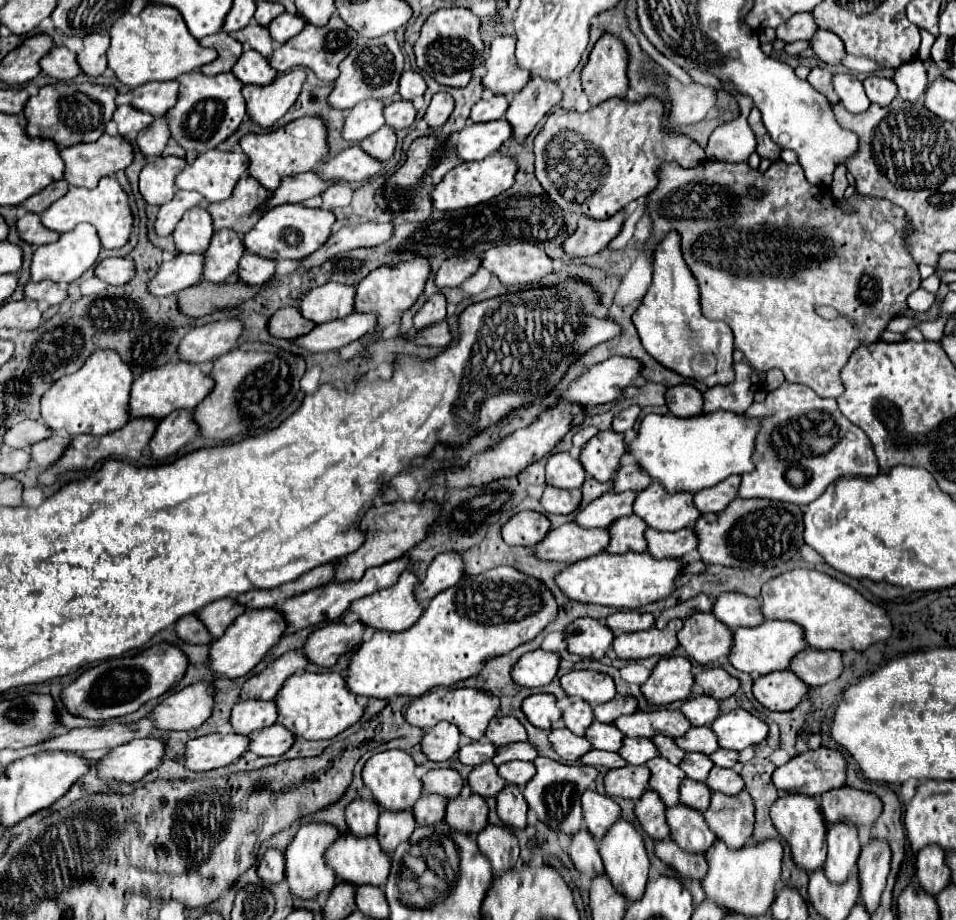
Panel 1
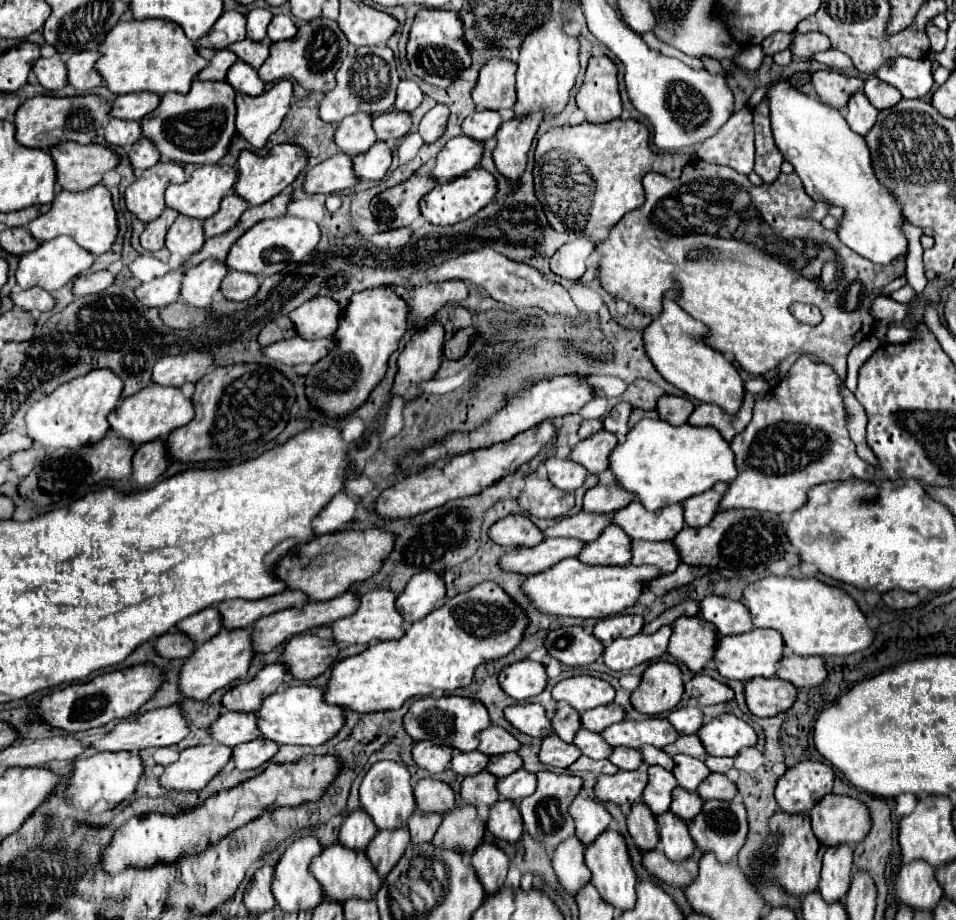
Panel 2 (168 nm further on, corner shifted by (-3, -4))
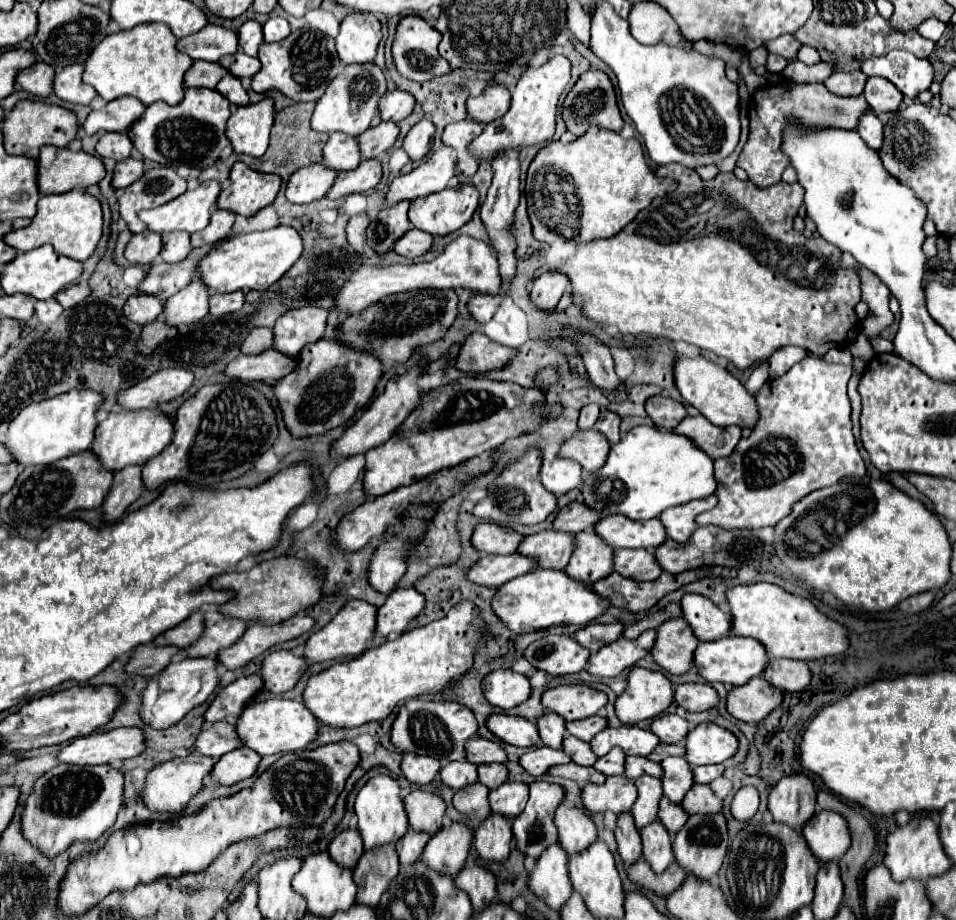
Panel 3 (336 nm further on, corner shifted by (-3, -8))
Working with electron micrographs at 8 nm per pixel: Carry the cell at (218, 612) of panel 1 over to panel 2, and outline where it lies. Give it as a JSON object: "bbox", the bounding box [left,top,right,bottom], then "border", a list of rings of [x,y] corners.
{"bbox":[176,607,222,643],"border":[[[208,607],[200,613],[194,613],[192,617],[186,617],[184,621],[180,621],[176,625],[176,629],[180,629],[182,633],[186,633],[194,643],[204,643],[210,641],[216,633],[220,633],[222,625],[220,625],[220,613],[216,613],[214,607]]]}

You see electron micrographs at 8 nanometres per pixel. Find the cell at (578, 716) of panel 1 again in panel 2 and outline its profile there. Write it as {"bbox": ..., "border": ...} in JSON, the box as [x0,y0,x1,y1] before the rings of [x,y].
{"bbox":[552,705,580,743],"border":[[[570,705],[558,707],[556,715],[552,717],[552,729],[564,743],[572,743],[572,737],[580,729],[580,713],[576,713]]]}

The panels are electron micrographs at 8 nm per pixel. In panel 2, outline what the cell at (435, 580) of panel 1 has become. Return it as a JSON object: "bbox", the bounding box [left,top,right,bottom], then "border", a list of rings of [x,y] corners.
{"bbox":[396,573,444,623],"border":[[[418,573],[408,581],[402,595],[396,597],[396,609],[406,623],[416,623],[434,609],[436,601],[442,601],[444,597],[444,581],[440,581],[436,573]]]}

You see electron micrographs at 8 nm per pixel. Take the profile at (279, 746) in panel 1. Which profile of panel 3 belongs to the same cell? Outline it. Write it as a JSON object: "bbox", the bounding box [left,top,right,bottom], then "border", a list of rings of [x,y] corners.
{"bbox":[212,747,262,785],"border":[[[238,747],[226,755],[220,757],[220,761],[212,769],[212,779],[220,785],[232,785],[238,781],[244,781],[252,777],[258,769],[258,763],[262,757],[258,753],[252,753],[248,747]]]}

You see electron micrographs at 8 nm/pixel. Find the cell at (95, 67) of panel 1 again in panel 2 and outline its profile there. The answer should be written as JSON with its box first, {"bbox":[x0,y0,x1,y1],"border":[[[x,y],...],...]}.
{"bbox":[66,51,102,91],"border":[[[84,51],[76,53],[66,61],[68,67],[68,85],[78,91],[88,91],[102,85],[102,77],[94,71],[94,63],[98,61],[98,51]]]}

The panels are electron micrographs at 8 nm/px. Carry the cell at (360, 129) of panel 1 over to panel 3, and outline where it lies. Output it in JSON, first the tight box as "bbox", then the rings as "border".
{"bbox":[324,133,360,171],"border":[[[332,133],[324,147],[324,165],[336,171],[350,171],[360,165],[360,145],[356,137],[348,137],[346,133]]]}

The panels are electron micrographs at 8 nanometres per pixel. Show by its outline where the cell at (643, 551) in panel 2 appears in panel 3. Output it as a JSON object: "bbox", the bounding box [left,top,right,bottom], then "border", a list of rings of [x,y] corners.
{"bbox":[614,549,662,581],"border":[[[616,549],[614,571],[622,577],[632,577],[636,581],[654,581],[662,575],[656,555],[648,549]]]}

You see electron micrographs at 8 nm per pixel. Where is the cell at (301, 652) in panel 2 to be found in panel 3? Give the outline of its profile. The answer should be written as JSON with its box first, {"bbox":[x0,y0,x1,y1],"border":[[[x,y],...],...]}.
{"bbox":[260,651,308,693],"border":[[[274,651],[270,653],[260,669],[266,689],[272,693],[284,693],[294,689],[300,677],[308,671],[308,661],[294,651]]]}

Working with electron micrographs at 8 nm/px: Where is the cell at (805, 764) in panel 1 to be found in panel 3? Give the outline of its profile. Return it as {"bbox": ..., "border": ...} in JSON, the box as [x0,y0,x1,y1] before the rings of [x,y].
{"bbox":[768,773,816,831],"border":[[[796,773],[782,777],[770,791],[768,811],[778,823],[786,823],[794,831],[802,831],[804,823],[816,811],[816,785],[810,777]]]}

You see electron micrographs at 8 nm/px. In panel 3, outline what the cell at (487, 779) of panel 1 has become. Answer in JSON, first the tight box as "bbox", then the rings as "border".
{"bbox":[452,783,492,821],"border":[[[480,783],[468,785],[468,789],[460,789],[460,793],[454,795],[452,803],[462,815],[476,815],[480,821],[492,813],[488,805],[488,787]]]}

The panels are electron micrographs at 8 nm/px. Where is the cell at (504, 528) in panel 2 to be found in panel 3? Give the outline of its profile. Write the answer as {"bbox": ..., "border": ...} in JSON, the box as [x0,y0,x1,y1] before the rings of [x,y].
{"bbox":[472,523,524,555],"border":[[[478,523],[474,529],[474,535],[472,535],[472,545],[480,553],[508,555],[508,553],[516,553],[522,539],[524,539],[524,535],[516,533],[510,527],[492,525],[492,523]]]}

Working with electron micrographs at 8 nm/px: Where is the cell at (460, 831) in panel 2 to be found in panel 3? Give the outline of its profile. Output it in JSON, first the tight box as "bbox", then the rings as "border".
{"bbox":[422,823,474,877],"border":[[[452,823],[450,827],[440,829],[426,845],[422,861],[440,871],[450,873],[456,877],[456,873],[464,867],[468,851],[472,847],[474,833],[466,823]]]}

